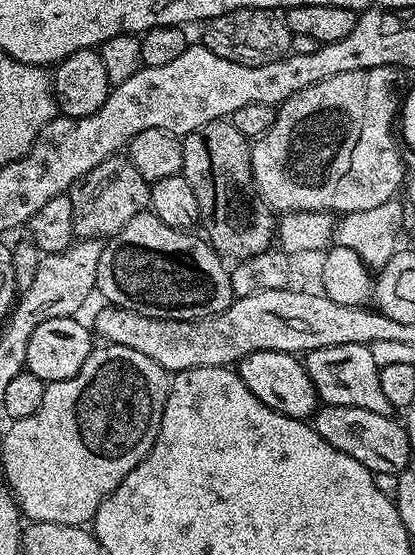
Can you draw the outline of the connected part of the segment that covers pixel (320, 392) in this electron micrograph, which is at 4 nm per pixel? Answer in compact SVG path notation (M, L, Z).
M341 343L313 349L306 354L305 364L320 402L341 407L361 407L365 411L377 411L377 415L392 416L393 410L389 399L385 399L384 393L381 392L381 366L371 357L371 346Z

